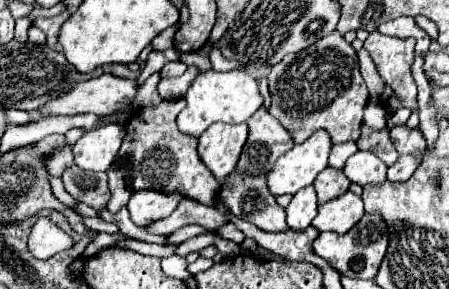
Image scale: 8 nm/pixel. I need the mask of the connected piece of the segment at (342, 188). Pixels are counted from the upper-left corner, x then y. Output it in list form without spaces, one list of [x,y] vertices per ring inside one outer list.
[[[326,167],[322,173],[318,173],[318,177],[314,179],[312,185],[316,189],[318,203],[326,203],[330,199],[336,199],[336,197],[344,195],[350,187],[350,181],[342,175],[340,169]]]

